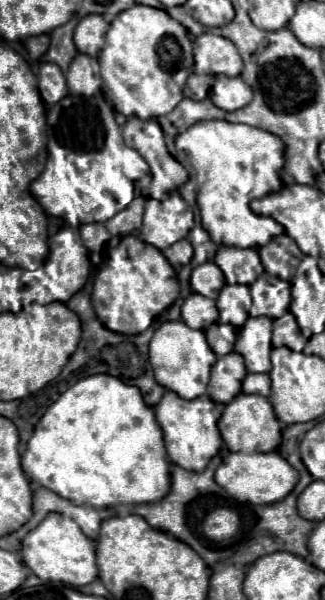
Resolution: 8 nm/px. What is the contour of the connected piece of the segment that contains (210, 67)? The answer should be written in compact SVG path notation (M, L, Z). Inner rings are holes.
M201 33L193 41L193 55L195 55L195 73L207 73L207 75L227 75L237 77L243 69L243 61L237 53L237 47L213 33Z

